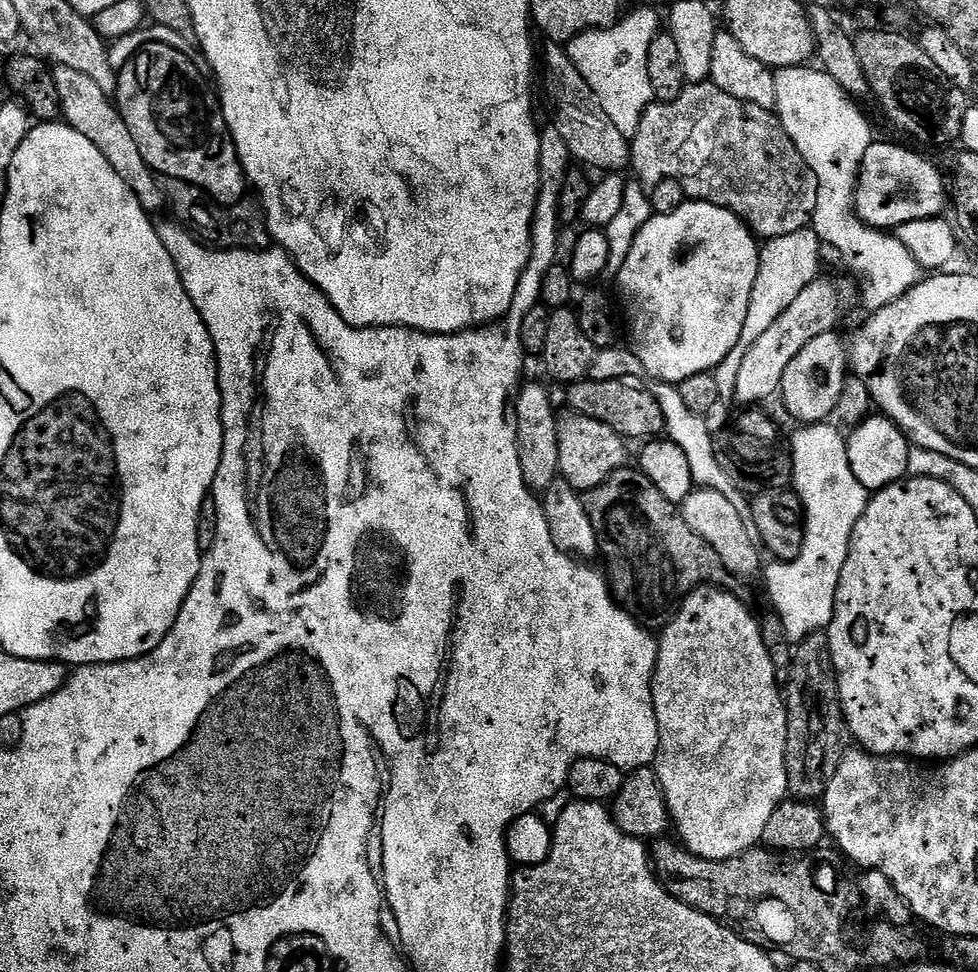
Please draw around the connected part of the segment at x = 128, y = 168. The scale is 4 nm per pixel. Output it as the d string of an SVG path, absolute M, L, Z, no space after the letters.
M59 66L53 71L52 77L58 86L58 98L60 99L60 111L63 123L70 125L78 134L86 134L114 170L118 170L118 178L130 186L134 198L143 206L149 214L156 214L161 207L165 207L164 191L160 189L157 173L142 158L138 150L138 142L134 142L134 134L130 134L130 126L120 116L115 103L102 91L87 74L81 74L78 70L70 70L70 66Z

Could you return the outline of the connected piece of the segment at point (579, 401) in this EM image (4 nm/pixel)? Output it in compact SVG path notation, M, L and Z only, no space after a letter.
M585 378L577 384L567 385L567 407L586 418L594 418L598 422L610 426L610 430L614 430L619 436L623 436L629 441L647 442L664 432L664 415L662 406L656 401L656 395L647 387L639 388L636 384L639 383L628 380Z

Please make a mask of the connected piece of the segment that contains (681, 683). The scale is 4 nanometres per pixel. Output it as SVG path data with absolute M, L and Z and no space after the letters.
M701 586L689 594L681 604L672 621L666 625L658 636L656 650L656 669L652 675L652 701L658 718L658 750L654 767L656 776L662 782L664 797L668 803L668 814L674 825L675 835L679 843L689 848L695 856L711 860L734 858L746 850L757 847L763 841L766 822L770 822L770 814L778 810L778 806L789 795L788 775L786 774L786 734L788 733L788 706L782 684L776 681L778 670L770 658L770 650L766 650L766 642L762 642L762 624L752 617L753 609L741 602L735 592L727 592L721 588Z

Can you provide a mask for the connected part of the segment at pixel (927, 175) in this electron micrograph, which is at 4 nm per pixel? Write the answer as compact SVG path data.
M873 142L866 150L860 163L860 177L856 180L856 199L854 211L869 228L897 230L904 223L920 219L932 219L945 215L944 207L950 204L950 188L944 185L944 176L932 160L927 160L920 152L912 148L903 148L900 144L880 144Z

